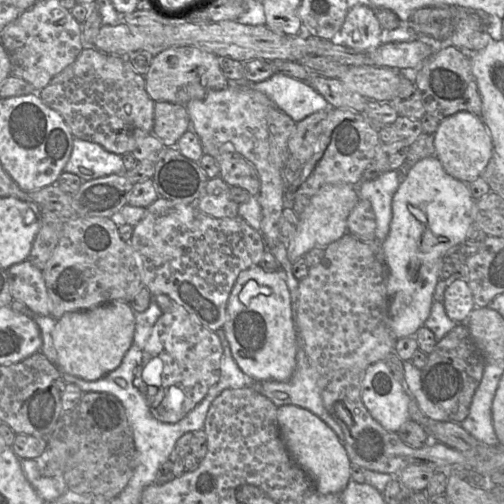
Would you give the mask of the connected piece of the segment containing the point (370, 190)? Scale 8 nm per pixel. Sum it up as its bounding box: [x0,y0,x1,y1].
[358,171,401,243]

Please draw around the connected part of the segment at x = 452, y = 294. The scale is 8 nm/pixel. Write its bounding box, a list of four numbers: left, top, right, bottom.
[443,279,475,324]

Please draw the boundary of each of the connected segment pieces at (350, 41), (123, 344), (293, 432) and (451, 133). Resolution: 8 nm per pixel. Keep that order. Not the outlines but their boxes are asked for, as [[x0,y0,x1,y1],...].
[[336,3,382,52],[52,301,135,381],[277,406,351,494],[434,111,494,184]]

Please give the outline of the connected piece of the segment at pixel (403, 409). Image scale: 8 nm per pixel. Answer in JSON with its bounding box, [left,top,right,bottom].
[361,361,411,433]

